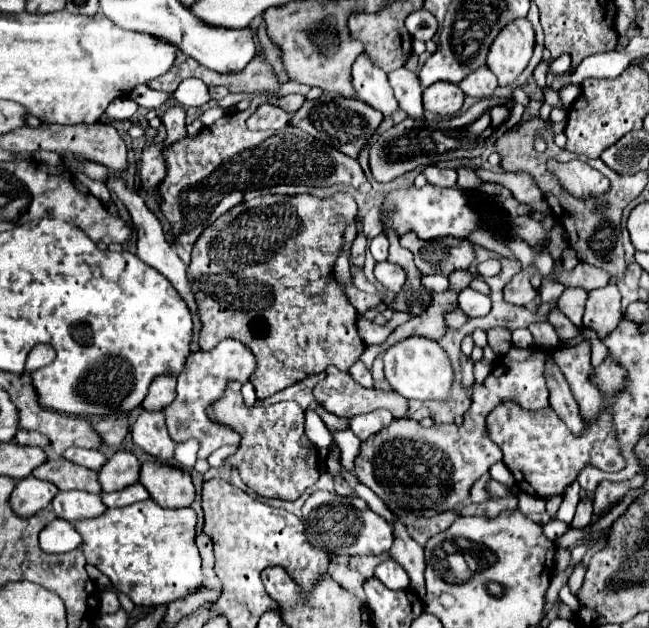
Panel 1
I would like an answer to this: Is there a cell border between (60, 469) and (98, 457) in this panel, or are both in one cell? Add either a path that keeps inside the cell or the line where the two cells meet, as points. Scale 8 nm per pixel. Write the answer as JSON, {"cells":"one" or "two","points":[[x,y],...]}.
{"cells":"two","points":[[63,456],[67,461],[71,461],[71,463],[98,472]]}

